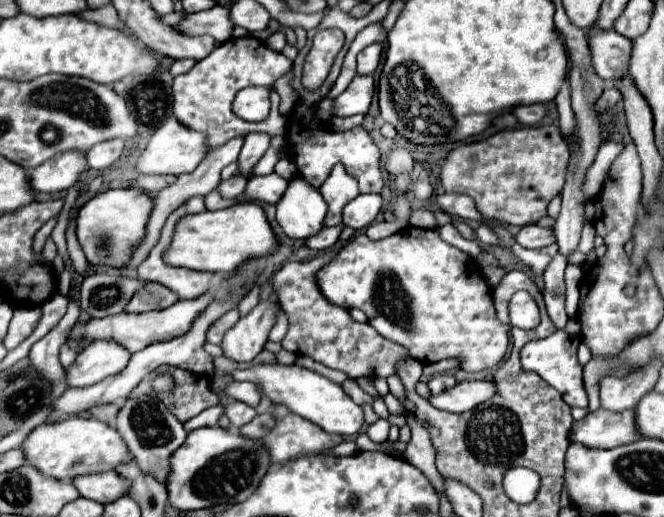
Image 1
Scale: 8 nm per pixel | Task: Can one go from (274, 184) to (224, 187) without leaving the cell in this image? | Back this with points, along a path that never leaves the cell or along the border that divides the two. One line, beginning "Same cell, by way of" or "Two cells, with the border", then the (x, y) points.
Two cells, with the border (223, 198), (235, 199), (236, 197), (242, 195), (242, 193), (244, 193), (245, 191), (248, 178)

